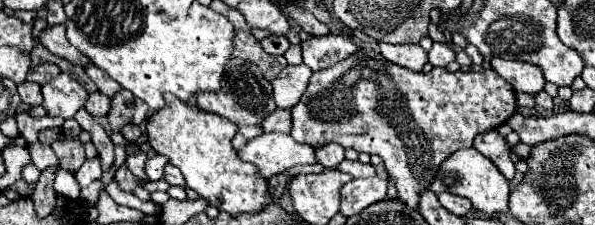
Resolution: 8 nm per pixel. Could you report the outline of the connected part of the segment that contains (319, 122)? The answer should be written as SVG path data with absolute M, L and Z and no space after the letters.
M363 47L351 57L335 63L333 67L315 71L311 75L309 87L301 95L299 103L291 109L291 135L295 141L311 145L313 149L335 141L359 153L379 155L387 167L387 173L395 181L399 199L405 201L409 209L417 209L417 193L429 187L429 181L433 173L437 173L441 161L445 161L449 153L461 147L473 147L473 139L477 133L499 127L515 111L517 103L513 87L493 69L485 69L481 73L449 73L445 67L435 67L431 73L425 75L393 65L385 61L377 51Z

